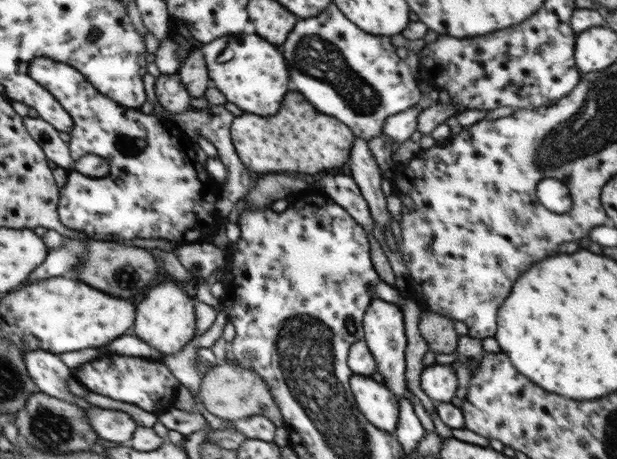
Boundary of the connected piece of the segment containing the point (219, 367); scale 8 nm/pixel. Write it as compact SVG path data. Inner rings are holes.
M234 362L216 363L208 368L200 384L200 397L206 410L218 418L234 421L260 415L270 418L277 427L285 426L284 418L266 381L256 371L242 368Z

